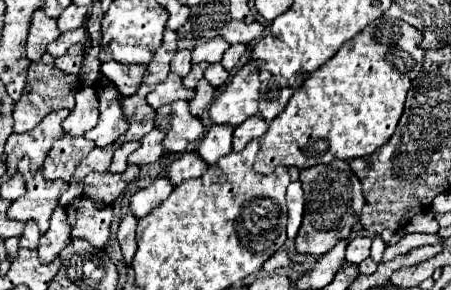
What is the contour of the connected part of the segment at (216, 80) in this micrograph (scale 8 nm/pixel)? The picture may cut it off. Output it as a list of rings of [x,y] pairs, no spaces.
[[[209,64],[207,70],[205,70],[205,78],[207,78],[215,88],[219,88],[219,86],[223,86],[225,80],[229,78],[229,72],[227,72],[221,64]]]

